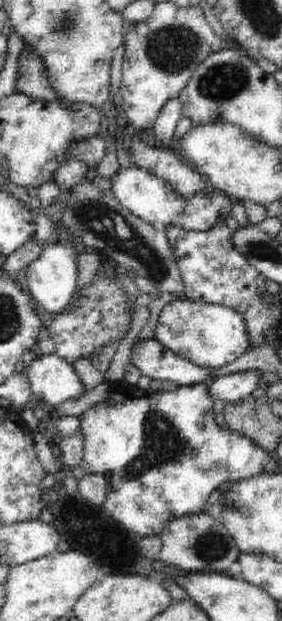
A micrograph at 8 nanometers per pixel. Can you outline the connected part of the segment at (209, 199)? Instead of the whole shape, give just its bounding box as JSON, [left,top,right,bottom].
[111,164,236,232]

